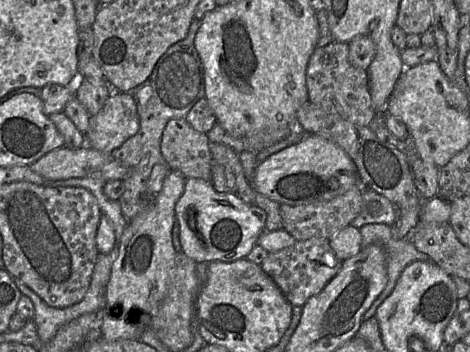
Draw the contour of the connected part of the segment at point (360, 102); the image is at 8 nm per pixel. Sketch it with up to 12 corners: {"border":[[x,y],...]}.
{"border":[[349,43],[316,48],[306,70],[309,100],[368,126],[376,114],[367,70]]}

